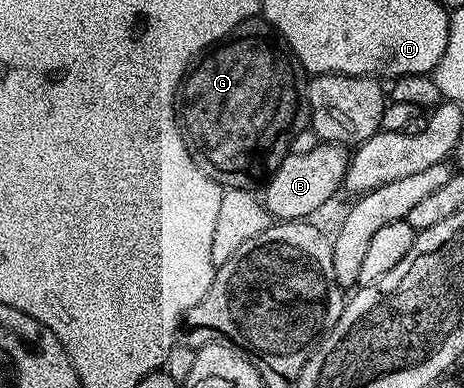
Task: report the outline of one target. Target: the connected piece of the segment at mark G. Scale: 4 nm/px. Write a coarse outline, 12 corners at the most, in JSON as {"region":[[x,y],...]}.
{"region":[[262,17],[177,92],[193,161],[266,184],[309,127],[308,72]]}

